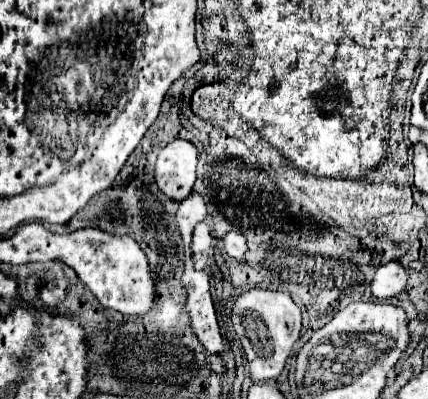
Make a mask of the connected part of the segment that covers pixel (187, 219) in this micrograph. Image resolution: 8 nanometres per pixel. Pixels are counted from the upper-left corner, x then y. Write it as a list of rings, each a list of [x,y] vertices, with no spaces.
[[[190,193],[184,201],[180,201],[180,207],[176,213],[176,223],[178,223],[180,235],[182,235],[186,253],[192,253],[190,251],[190,237],[192,237],[196,223],[200,223],[204,217],[206,217],[206,203],[204,203],[202,195]]]

